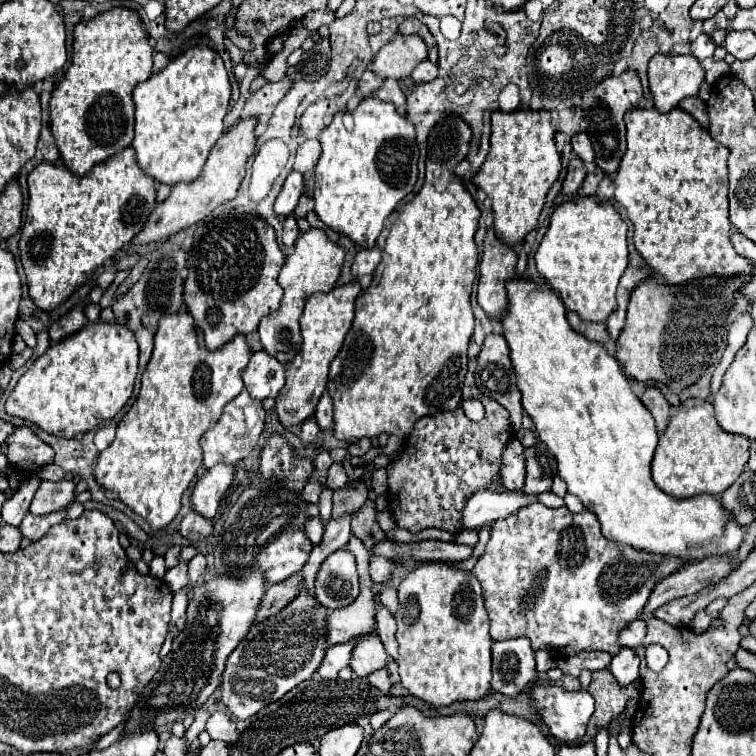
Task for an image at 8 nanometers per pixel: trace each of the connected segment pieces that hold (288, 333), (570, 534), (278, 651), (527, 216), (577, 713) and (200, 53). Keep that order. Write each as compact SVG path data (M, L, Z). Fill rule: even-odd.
M310 229L310 231L306 231L298 237L298 241L294 243L294 251L286 257L286 263L284 263L284 267L280 271L280 277L278 277L278 283L284 289L282 303L276 311L262 317L260 327L258 327L262 347L268 355L276 357L284 365L288 365L294 359L294 355L300 351L300 345L302 345L302 335L300 335L298 321L302 317L304 303L314 293L326 293L334 287L334 283L340 277L342 263L344 263L342 247L328 241L328 237L322 229Z
M534 503L506 519L494 521L490 541L472 571L482 585L494 641L528 637L534 651L546 649L550 655L578 655L584 651L606 651L614 655L622 649L618 645L618 629L638 619L654 585L680 565L680 559L656 557L628 545L610 543L600 533L600 521L590 511L572 513L568 507L550 509Z
M304 593L282 613L250 627L248 635L228 657L220 685L220 699L236 721L246 721L268 703L278 701L290 689L312 677L328 647L326 613L328 609L324 605Z
M518 109L510 115L502 111L492 115L490 153L472 181L492 201L496 237L508 247L520 245L524 237L536 229L546 193L560 175L560 155L554 145L554 133L550 113L546 111L534 113L530 109Z
M582 671L580 679L582 679L582 689L576 692L566 691L556 685L542 684L534 684L528 690L532 702L536 705L536 709L538 709L538 713L542 715L544 723L550 727L550 733L554 737L558 737L560 741L566 741L566 743L572 743L572 741L584 737L588 719L594 713L594 697L588 692L592 673L590 671ZM536 697L538 697L540 703L536 703Z
M198 45L176 59L172 59L162 71L152 73L148 81L142 81L134 89L134 105L136 105L136 129L134 129L134 141L132 147L136 151L136 159L140 169L154 177L160 183L176 185L180 181L194 181L202 175L208 149L218 141L222 135L222 121L228 113L230 103L230 81L228 71L224 67L224 61L218 51Z

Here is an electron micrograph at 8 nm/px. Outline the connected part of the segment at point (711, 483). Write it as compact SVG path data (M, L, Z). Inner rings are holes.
M686 399L670 417L652 459L652 479L668 495L684 499L700 493L720 495L736 481L748 461L750 441L726 433L716 417L714 405L706 399Z

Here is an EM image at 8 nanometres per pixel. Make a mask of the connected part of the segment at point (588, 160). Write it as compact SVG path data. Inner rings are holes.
M576 133L572 137L572 149L584 161L586 167L592 167L592 163L594 163L594 151L592 151L592 145L590 145L590 139L588 139L586 133Z

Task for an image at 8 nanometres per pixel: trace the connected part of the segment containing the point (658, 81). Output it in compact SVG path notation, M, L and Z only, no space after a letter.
M654 55L648 63L648 83L650 83L650 93L654 97L654 107L660 113L666 113L678 107L682 99L698 95L704 83L704 75L706 71L702 69L700 61L694 55Z

